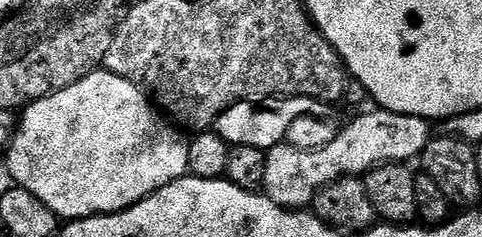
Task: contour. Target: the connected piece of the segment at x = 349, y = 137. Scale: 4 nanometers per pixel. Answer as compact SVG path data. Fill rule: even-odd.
M373 108L370 114L361 114L354 122L338 129L335 140L318 150L300 150L288 144L272 146L265 155L267 172L263 193L275 204L287 210L312 207L314 198L327 184L341 178L364 176L386 162L409 164L420 159L429 143L430 123L419 116L396 114L390 110Z

